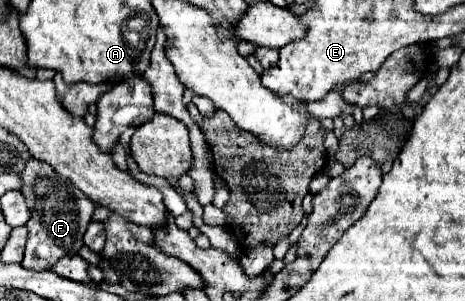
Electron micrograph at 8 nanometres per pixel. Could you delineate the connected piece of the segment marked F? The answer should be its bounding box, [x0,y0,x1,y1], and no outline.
[22,158,94,270]

